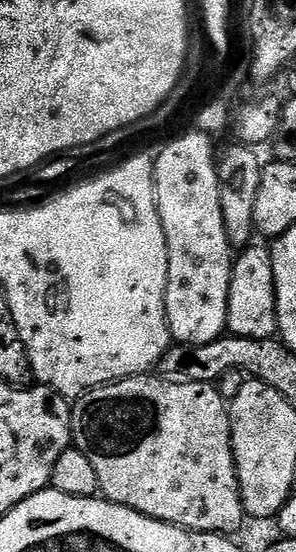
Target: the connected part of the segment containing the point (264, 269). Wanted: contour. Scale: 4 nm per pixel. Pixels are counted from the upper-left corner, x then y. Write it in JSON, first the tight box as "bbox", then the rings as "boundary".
{"bbox":[228,242,278,338],"boundary":[[[254,242],[237,253],[230,289],[228,290],[229,335],[240,338],[268,338],[278,336],[278,315],[276,314],[276,286],[272,274],[272,254],[265,243]]]}

